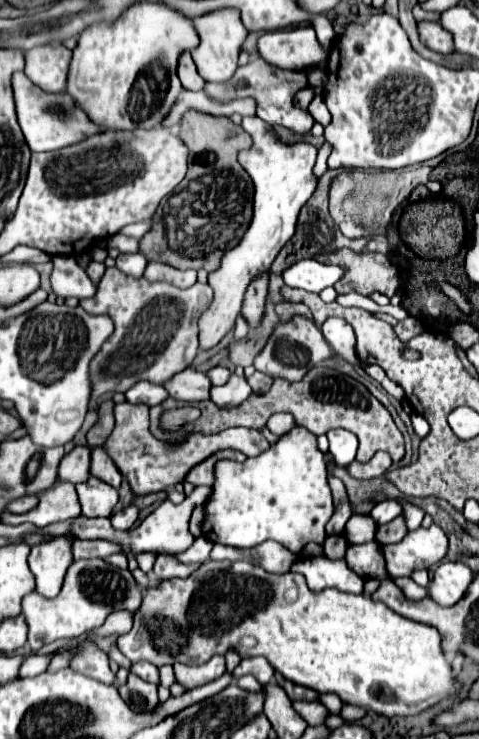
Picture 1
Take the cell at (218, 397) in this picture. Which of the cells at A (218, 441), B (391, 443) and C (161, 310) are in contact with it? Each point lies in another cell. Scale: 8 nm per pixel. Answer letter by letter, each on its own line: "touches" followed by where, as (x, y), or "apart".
A: apart
B: touches (230, 406)
C: apart

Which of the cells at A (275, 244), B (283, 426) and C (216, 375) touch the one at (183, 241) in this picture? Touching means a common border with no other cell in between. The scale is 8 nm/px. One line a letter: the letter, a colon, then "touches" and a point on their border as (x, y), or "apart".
A: touches (253, 194)
B: apart
C: apart

